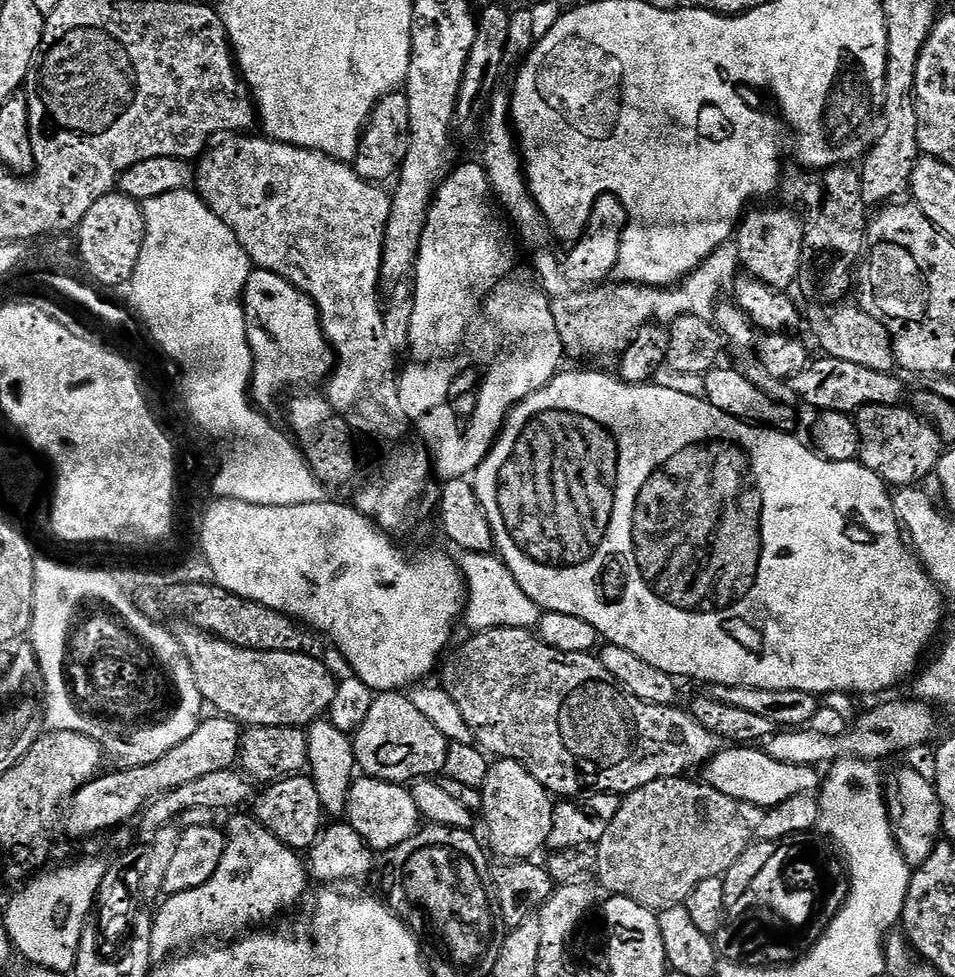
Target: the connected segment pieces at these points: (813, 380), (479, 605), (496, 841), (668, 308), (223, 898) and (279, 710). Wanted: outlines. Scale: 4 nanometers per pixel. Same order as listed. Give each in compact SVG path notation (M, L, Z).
M824 356L813 359L802 374L794 374L790 381L792 392L804 404L817 408L817 413L856 413L867 404L874 406L896 406L904 396L904 384L892 372L870 370L870 366L858 366L858 362L842 362L842 358Z
M465 553L460 560L461 572L465 575L468 603L465 605L464 620L473 631L486 629L535 629L540 623L541 608L521 586L517 579L497 555L474 555Z
M497 759L488 769L484 795L484 824L488 827L487 843L504 862L527 861L547 845L552 825L553 797L517 760Z
M735 242L723 244L714 254L710 254L697 266L685 280L670 288L655 288L645 284L622 284L612 282L607 286L592 286L589 292L565 291L551 297L552 313L554 314L554 326L558 326L558 338L562 338L562 346L569 357L576 360L584 360L587 356L612 356L619 357L634 342L638 330L642 330L647 324L663 324L665 326L673 320L683 316L697 316L703 320L712 320L716 315L716 306L721 303L723 294L736 279L740 267L740 251Z
M242 814L233 815L226 827L222 862L218 862L218 870L214 870L210 882L202 882L202 886L194 886L194 890L167 897L163 901L165 904L154 912L153 957L171 957L199 945L196 943L207 936L239 938L249 930L271 925L287 913L284 912L287 908L294 907L303 898L310 872L301 853L274 838L270 830L258 823L255 815L238 815Z
M185 627L178 639L186 658L190 658L190 666L194 670L194 680L198 682L198 690L202 694L205 705L212 704L221 716L229 716L241 726L269 728L270 726L290 726L307 729L309 724L321 719L327 713L330 702L334 702L337 677L328 673L323 659L306 654L290 654L289 652L259 652L234 646L225 640L199 628Z

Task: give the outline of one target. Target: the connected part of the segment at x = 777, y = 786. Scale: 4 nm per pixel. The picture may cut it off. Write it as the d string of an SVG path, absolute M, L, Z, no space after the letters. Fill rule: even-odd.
M724 746L704 765L703 783L735 800L770 809L795 796L807 796L821 787L822 776L816 768L794 766L770 758L767 751L752 746Z

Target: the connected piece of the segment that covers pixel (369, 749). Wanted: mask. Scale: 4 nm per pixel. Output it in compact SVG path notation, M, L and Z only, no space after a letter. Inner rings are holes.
M403 691L379 693L374 706L370 706L366 722L362 722L354 734L359 771L374 780L388 780L392 784L402 785L443 773L448 761L449 743L442 730L437 730L434 722L430 722L430 718L414 710L414 702Z

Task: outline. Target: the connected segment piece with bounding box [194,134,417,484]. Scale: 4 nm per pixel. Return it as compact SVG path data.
M232 134L221 139L217 144L220 144L217 148L215 146L209 147L204 155L199 157L198 163L195 165L195 191L201 201L207 204L208 209L232 231L234 238L238 238L242 250L246 250L248 259L252 261L257 269L273 272L282 277L282 279L289 280L291 284L296 288L301 288L315 302L316 309L320 315L320 324L324 327L324 337L331 344L336 359L334 371L326 384L326 387L328 387L326 389L328 401L334 406L336 413L357 433L365 432L368 436L381 436L384 439L382 447L388 452L388 480L392 480L392 484L396 484L396 480L400 480L400 476L412 476L412 472L416 472L416 468L412 468L412 452L417 445L413 441L404 440L408 436L409 429L406 427L406 417L402 410L398 368L388 364L392 359L397 358L398 352L390 348L389 341L386 338L386 329L383 325L385 309L382 307L382 300L380 304L379 296L380 288L382 289L380 267L382 266L382 254L384 253L384 235L386 234L386 226L392 209L391 195L387 191L384 193L384 188L379 183L363 180L351 163L335 160L335 158L327 156L324 152L311 152L308 148L299 148L286 142L269 140L263 134Z

